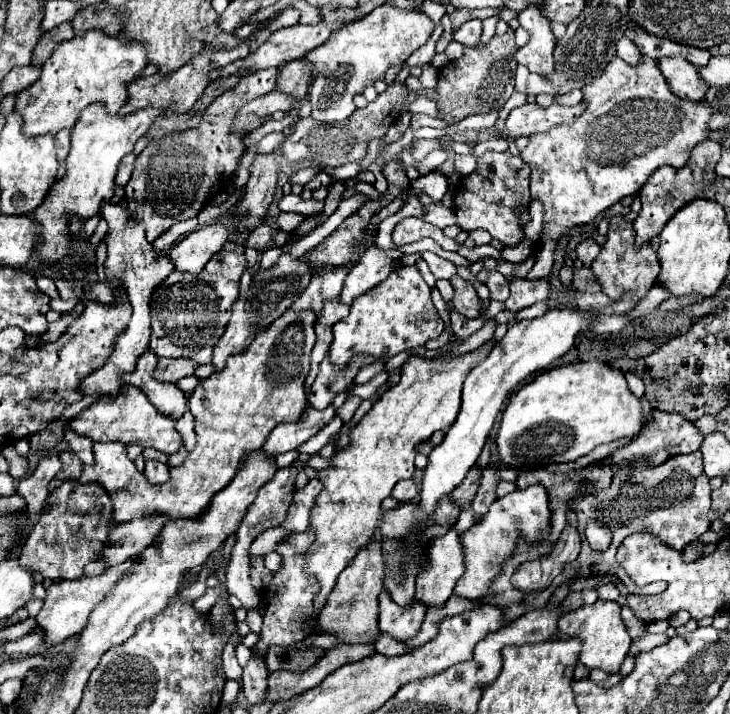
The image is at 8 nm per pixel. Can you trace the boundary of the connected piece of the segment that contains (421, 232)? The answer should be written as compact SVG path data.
M404 218L396 224L394 232L392 232L392 242L396 246L404 246L410 242L418 242L422 238L432 238L436 244L440 244L444 250L452 250L456 252L460 248L460 244L452 238L446 238L440 228L420 220L420 218Z

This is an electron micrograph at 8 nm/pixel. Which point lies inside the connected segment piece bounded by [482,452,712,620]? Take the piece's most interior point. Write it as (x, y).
(671, 501)

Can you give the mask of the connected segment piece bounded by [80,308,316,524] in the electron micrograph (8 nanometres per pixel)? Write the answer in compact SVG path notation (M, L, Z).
M286 310L278 320L274 320L266 330L262 330L254 342L244 350L228 358L226 366L212 376L200 380L198 388L192 392L188 400L188 408L194 416L194 432L196 432L196 448L188 454L188 458L182 462L182 466L170 468L170 480L166 484L148 484L142 482L142 474L136 470L134 462L128 458L122 442L94 442L94 464L86 464L80 476L82 484L98 482L102 484L112 498L114 504L114 522L128 522L134 518L142 518L148 514L168 514L172 518L196 518L212 500L212 496L222 490L236 474L238 458L242 454L248 454L250 450L258 450L262 442L266 440L266 434L278 422L290 422L302 414L308 406L308 398L304 392L304 380L310 370L310 350L316 342L314 334L314 322L316 316L312 310Z

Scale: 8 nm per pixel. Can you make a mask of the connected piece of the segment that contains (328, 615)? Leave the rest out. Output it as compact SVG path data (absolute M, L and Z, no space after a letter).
M372 538L370 546L358 550L350 564L338 576L334 590L330 592L326 606L320 610L320 626L328 634L340 636L346 644L372 644L378 636L378 594L382 592L382 542Z

